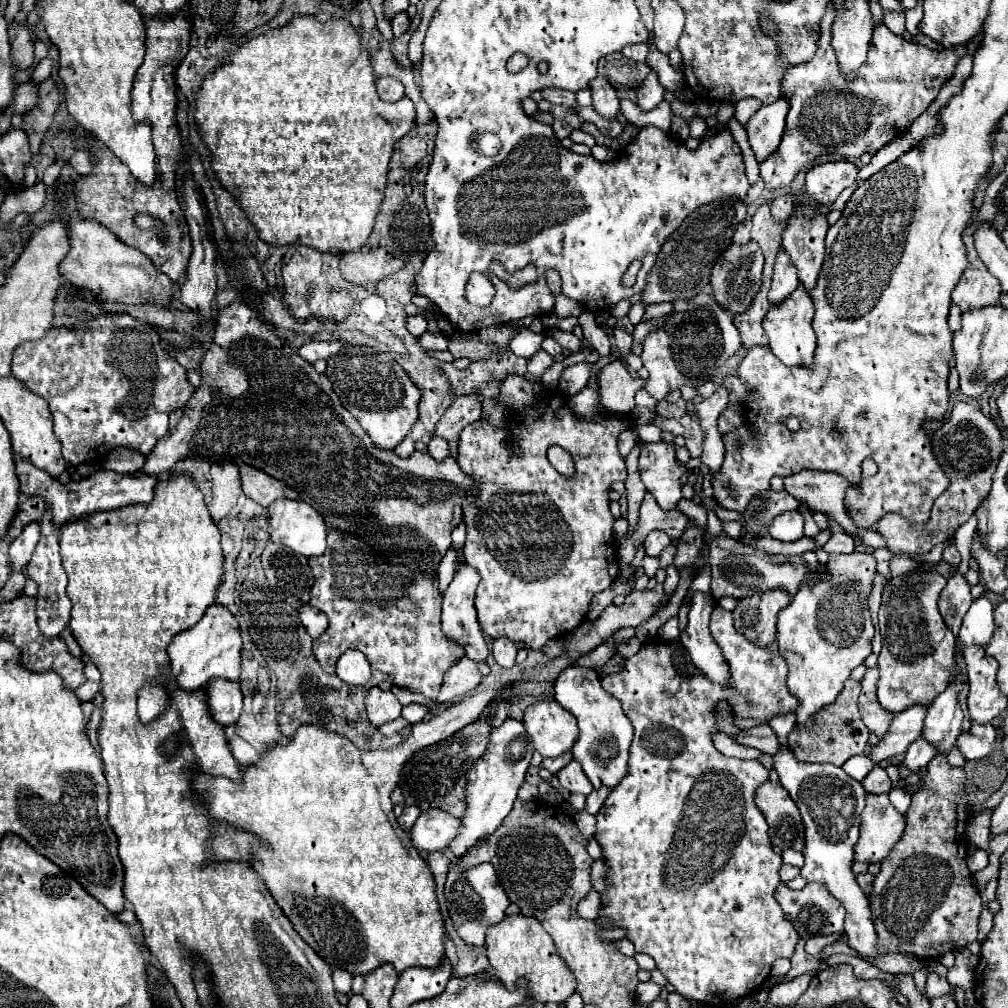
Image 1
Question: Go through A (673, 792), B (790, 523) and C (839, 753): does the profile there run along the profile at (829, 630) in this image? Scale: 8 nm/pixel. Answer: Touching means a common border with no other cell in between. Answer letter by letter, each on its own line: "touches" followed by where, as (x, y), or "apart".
A: touches (786, 677)
B: apart
C: touches (826, 705)

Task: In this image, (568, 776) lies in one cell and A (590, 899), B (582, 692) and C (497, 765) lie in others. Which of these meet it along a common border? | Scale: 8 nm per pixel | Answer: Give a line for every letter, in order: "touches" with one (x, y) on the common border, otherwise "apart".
A: apart
B: touches (584, 772)
C: apart

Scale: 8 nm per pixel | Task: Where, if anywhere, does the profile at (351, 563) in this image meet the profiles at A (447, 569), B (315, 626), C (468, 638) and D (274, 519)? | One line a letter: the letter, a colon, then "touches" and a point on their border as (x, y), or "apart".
A: touches (437, 587)
B: touches (326, 618)
C: touches (444, 632)
D: touches (325, 548)

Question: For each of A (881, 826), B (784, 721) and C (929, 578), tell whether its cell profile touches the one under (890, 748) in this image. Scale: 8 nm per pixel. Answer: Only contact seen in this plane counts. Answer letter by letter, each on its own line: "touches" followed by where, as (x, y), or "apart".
A: apart
B: apart
C: touches (910, 707)

